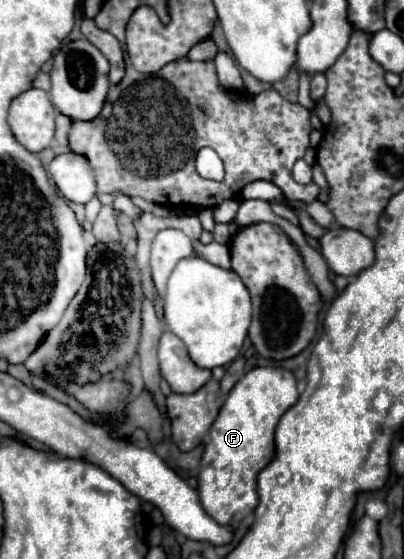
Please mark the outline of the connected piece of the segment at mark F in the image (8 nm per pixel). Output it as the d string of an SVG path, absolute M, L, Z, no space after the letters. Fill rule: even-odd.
M255 367L229 391L215 423L211 425L211 443L201 457L197 486L203 509L219 525L235 527L241 523L239 519L257 507L257 473L271 461L275 427L297 399L297 379L283 367Z

